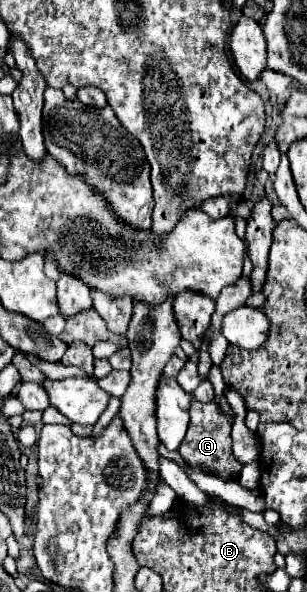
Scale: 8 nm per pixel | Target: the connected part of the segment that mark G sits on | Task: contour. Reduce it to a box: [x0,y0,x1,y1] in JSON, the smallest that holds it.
[179,397,245,481]

